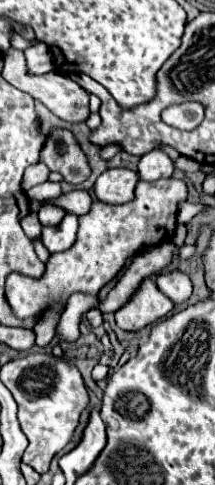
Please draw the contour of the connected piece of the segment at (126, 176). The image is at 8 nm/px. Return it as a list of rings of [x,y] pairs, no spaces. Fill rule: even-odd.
[[[106,169],[94,185],[94,193],[102,203],[120,205],[134,199],[134,189],[138,183],[138,173],[132,169]]]

